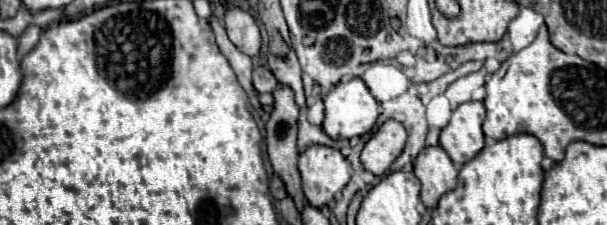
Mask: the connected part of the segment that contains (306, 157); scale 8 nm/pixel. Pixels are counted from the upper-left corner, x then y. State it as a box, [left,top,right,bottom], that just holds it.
[298,146,352,208]

